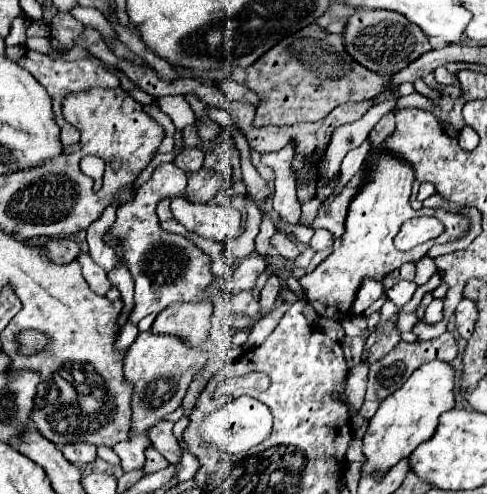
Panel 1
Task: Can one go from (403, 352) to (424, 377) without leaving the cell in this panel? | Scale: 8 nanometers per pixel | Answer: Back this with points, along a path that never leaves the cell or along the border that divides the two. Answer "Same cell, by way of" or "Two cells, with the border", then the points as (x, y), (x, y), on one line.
Two cells, with the border (378, 407), (380, 403), (386, 400), (386, 397), (400, 389), (414, 371), (417, 371), (426, 363), (440, 360), (450, 364)

